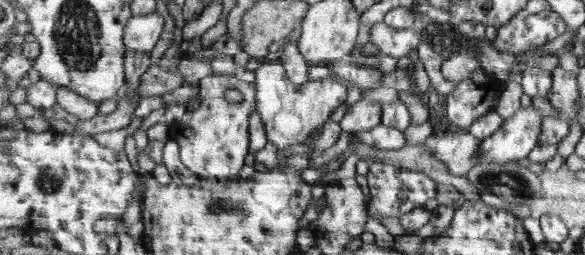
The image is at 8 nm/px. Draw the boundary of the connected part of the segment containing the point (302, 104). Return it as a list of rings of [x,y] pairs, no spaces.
[[[278,56],[274,61],[259,64],[255,70],[257,85],[257,110],[268,131],[268,139],[277,149],[288,149],[294,145],[308,143],[310,135],[316,135],[330,121],[332,113],[346,103],[348,86],[341,85],[332,79],[308,80],[303,85],[296,85],[287,76],[287,69]]]

